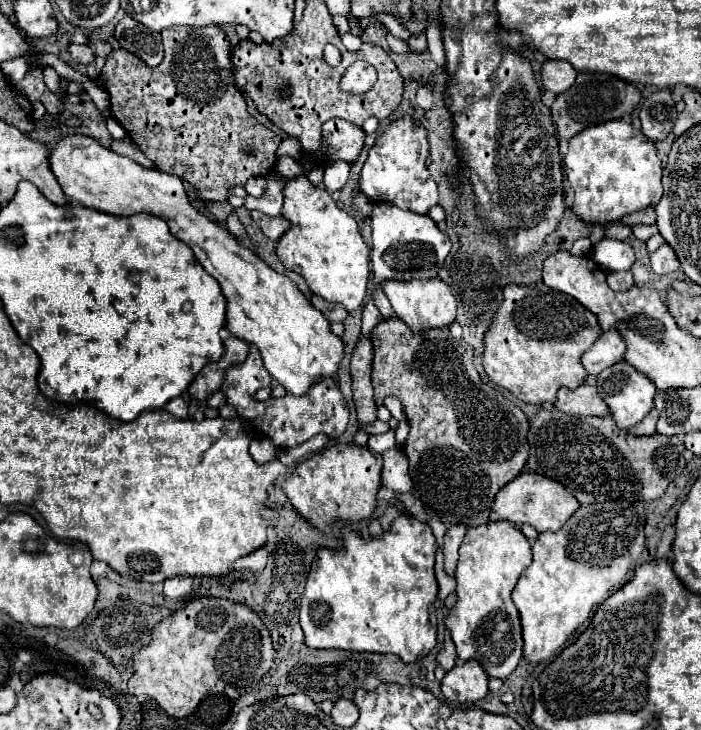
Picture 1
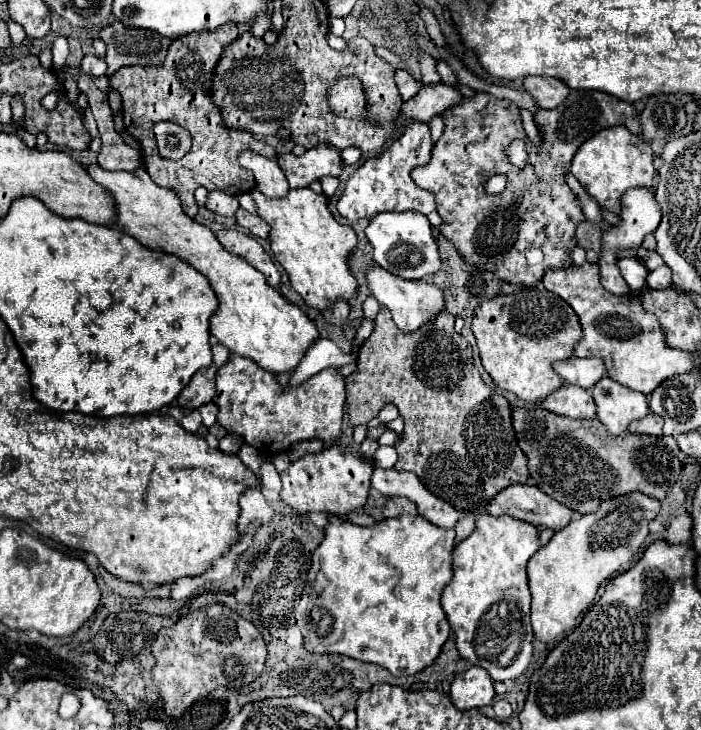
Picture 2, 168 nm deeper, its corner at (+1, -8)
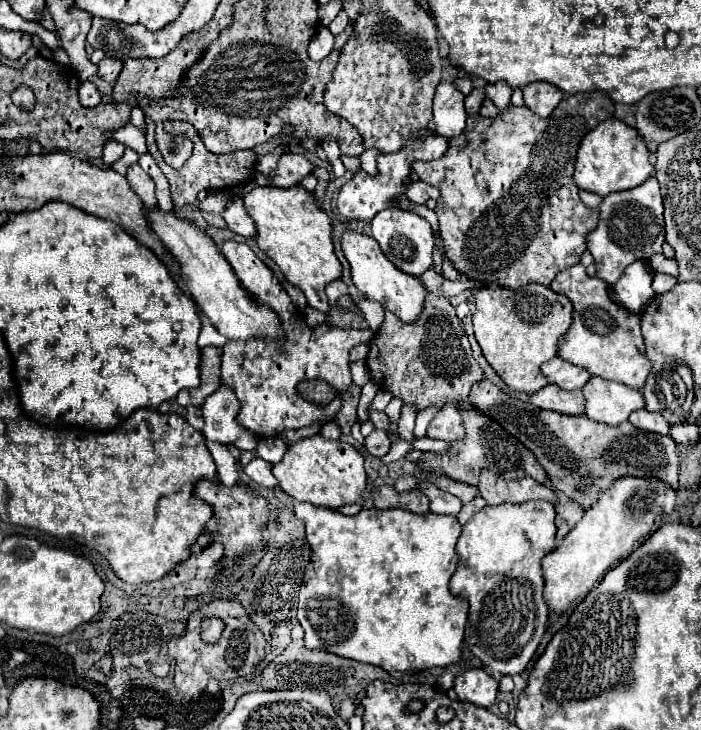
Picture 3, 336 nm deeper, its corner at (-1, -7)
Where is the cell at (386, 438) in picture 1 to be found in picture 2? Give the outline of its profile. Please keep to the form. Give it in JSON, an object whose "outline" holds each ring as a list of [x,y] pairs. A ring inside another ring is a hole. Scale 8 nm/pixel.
{"outline":[[[378,447],[376,455],[374,455],[376,465],[378,465],[378,467],[386,467],[386,469],[388,469],[388,467],[394,467],[396,459],[398,459],[398,453],[396,453],[394,447]]]}

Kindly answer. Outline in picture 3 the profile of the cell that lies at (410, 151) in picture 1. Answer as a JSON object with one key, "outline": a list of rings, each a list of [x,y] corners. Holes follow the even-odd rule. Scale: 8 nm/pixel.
{"outline":[[[428,134],[426,138],[414,138],[414,136],[408,138],[404,142],[404,146],[394,154],[380,154],[376,176],[370,176],[364,170],[360,170],[340,188],[338,212],[348,220],[366,220],[366,222],[370,222],[380,210],[396,206],[396,200],[400,196],[406,196],[412,204],[426,204],[426,200],[430,200],[430,198],[438,200],[440,192],[436,187],[422,181],[411,181],[408,186],[404,182],[410,176],[410,164],[414,160],[436,160],[444,154],[446,146],[448,146],[448,140],[444,136]]]}

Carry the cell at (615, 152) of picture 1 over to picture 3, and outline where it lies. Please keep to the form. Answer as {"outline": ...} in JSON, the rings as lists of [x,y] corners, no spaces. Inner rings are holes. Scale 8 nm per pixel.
{"outline":[[[618,118],[604,120],[596,130],[588,132],[578,148],[578,158],[576,158],[576,170],[574,170],[574,180],[578,188],[608,196],[612,192],[620,190],[630,190],[634,186],[644,184],[654,172],[654,166],[650,164],[650,152],[640,138],[636,128],[630,128]]]}

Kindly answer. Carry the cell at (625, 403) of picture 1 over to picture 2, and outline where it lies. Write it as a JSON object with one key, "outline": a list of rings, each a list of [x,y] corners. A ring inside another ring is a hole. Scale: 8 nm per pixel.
{"outline":[[[602,377],[592,387],[592,397],[596,403],[596,419],[610,435],[620,435],[628,429],[630,421],[642,419],[650,411],[646,395],[634,393],[610,377]]]}

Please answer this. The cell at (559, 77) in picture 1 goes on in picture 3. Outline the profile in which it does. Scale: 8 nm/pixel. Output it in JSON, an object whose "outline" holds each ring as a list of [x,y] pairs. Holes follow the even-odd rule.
{"outline":[[[530,82],[528,86],[524,86],[522,92],[524,92],[524,104],[540,118],[548,118],[548,114],[564,98],[564,92],[556,90],[556,86],[550,82]]]}

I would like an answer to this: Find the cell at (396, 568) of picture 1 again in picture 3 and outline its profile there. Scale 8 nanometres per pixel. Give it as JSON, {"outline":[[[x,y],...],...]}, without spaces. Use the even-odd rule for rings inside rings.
{"outline":[[[298,500],[294,502],[294,512],[296,518],[304,520],[306,524],[306,540],[312,546],[312,562],[306,564],[304,570],[300,570],[300,576],[296,574],[296,584],[298,584],[298,622],[302,624],[306,636],[304,636],[304,644],[310,650],[326,650],[350,660],[358,660],[358,662],[366,662],[372,666],[380,666],[386,672],[422,672],[422,670],[430,670],[430,668],[444,668],[448,664],[454,664],[460,660],[460,644],[464,638],[464,626],[466,626],[466,618],[468,618],[468,604],[462,598],[454,598],[448,590],[448,582],[456,570],[458,564],[458,554],[454,550],[456,540],[462,532],[462,526],[458,524],[458,520],[454,516],[440,516],[434,512],[428,514],[412,514],[408,510],[400,510],[400,508],[392,508],[392,510],[362,510],[356,516],[344,516],[338,510],[332,508],[322,508],[322,506],[314,506],[314,504],[306,504],[306,510],[302,510],[302,506],[296,504],[304,504]]]}

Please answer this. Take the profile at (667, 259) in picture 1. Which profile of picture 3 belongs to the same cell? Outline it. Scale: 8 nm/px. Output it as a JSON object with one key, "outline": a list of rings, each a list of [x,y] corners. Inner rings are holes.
{"outline":[[[656,272],[656,274],[654,274],[654,282],[652,282],[652,286],[654,286],[654,292],[656,292],[656,294],[664,294],[664,292],[668,292],[676,282],[678,282],[678,280],[676,280],[674,276]]]}

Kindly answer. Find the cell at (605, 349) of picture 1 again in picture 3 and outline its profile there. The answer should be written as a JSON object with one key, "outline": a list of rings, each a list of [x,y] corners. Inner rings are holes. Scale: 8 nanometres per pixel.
{"outline":[[[552,358],[550,362],[546,362],[542,366],[542,372],[544,376],[552,382],[552,384],[558,384],[562,386],[564,390],[576,390],[576,388],[582,388],[590,378],[592,374],[588,374],[586,368],[582,366],[576,366],[576,364],[570,364],[562,358]]]}

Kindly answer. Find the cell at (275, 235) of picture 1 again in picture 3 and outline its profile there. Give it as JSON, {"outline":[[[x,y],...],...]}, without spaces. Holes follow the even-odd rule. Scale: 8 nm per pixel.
{"outline":[[[232,196],[232,200],[228,202],[222,216],[224,216],[224,220],[226,220],[226,224],[232,232],[236,232],[240,236],[246,236],[246,238],[256,238],[256,224],[248,216],[240,196]]]}

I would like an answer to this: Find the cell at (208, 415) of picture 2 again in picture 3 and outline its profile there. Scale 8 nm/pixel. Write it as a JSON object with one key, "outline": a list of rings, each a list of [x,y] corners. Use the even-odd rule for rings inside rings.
{"outline":[[[220,386],[212,396],[206,398],[202,404],[202,418],[204,418],[204,430],[202,434],[208,440],[216,440],[220,444],[234,444],[238,450],[254,450],[258,438],[250,434],[248,430],[236,424],[240,402],[232,394],[232,390],[226,390],[226,386]]]}

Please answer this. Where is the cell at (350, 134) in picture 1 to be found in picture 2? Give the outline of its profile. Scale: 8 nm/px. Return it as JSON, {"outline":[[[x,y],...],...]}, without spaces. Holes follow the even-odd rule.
{"outline":[[[324,145],[308,149],[300,157],[296,157],[294,153],[280,155],[278,163],[292,189],[308,187],[312,181],[318,181],[326,175],[338,177],[342,171],[340,153],[334,147],[324,147]]]}

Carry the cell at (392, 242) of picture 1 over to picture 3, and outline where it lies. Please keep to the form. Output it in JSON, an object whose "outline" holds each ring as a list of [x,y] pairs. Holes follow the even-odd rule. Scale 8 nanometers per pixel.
{"outline":[[[390,208],[390,210],[382,210],[376,214],[376,218],[370,224],[372,236],[374,240],[380,244],[384,256],[402,272],[410,274],[410,276],[420,276],[422,272],[426,272],[432,266],[432,250],[434,250],[434,232],[430,228],[430,224],[414,214],[414,212],[406,212],[400,208]]]}

